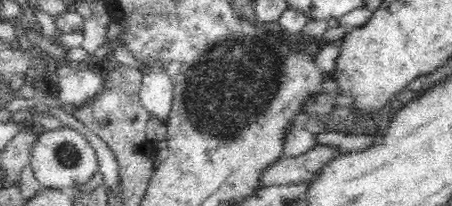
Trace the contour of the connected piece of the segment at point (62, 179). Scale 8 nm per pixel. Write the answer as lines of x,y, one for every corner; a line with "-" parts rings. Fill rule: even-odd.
70,128
41,132
32,148
31,160
34,175
46,188
62,190
64,187
76,188
86,183
98,171
97,157
94,148
78,131

